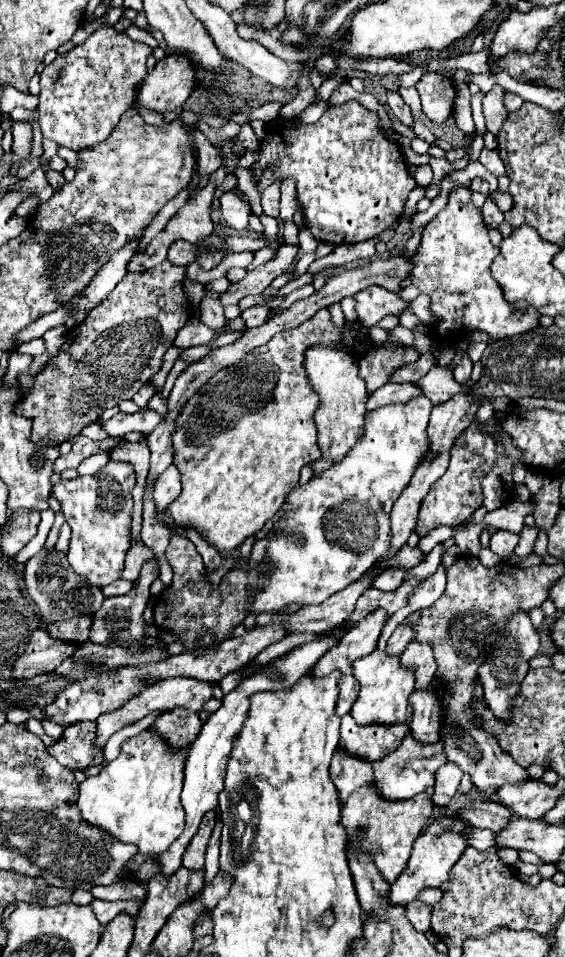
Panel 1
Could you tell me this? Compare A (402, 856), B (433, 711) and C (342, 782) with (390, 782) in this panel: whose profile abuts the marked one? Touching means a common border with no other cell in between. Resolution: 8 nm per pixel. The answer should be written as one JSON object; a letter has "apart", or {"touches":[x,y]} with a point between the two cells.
{"A":{"touches":[398,800]},"B":{"touches":[422,741]},"C":{"touches":[373,772]}}

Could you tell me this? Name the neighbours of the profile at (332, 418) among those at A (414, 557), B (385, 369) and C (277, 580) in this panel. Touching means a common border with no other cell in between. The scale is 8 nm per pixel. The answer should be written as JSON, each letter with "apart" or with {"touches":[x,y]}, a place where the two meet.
{"A":"apart","B":{"touches":[362,379]},"C":{"touches":[356,442]}}

